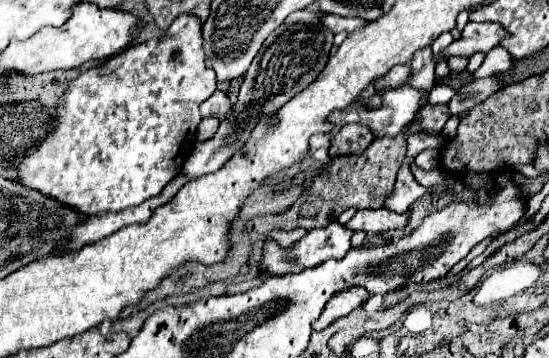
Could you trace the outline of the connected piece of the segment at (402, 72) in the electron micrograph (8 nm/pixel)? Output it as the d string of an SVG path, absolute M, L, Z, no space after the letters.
M394 66L382 80L374 80L376 90L388 90L388 88L400 88L408 80L408 70L410 66Z

